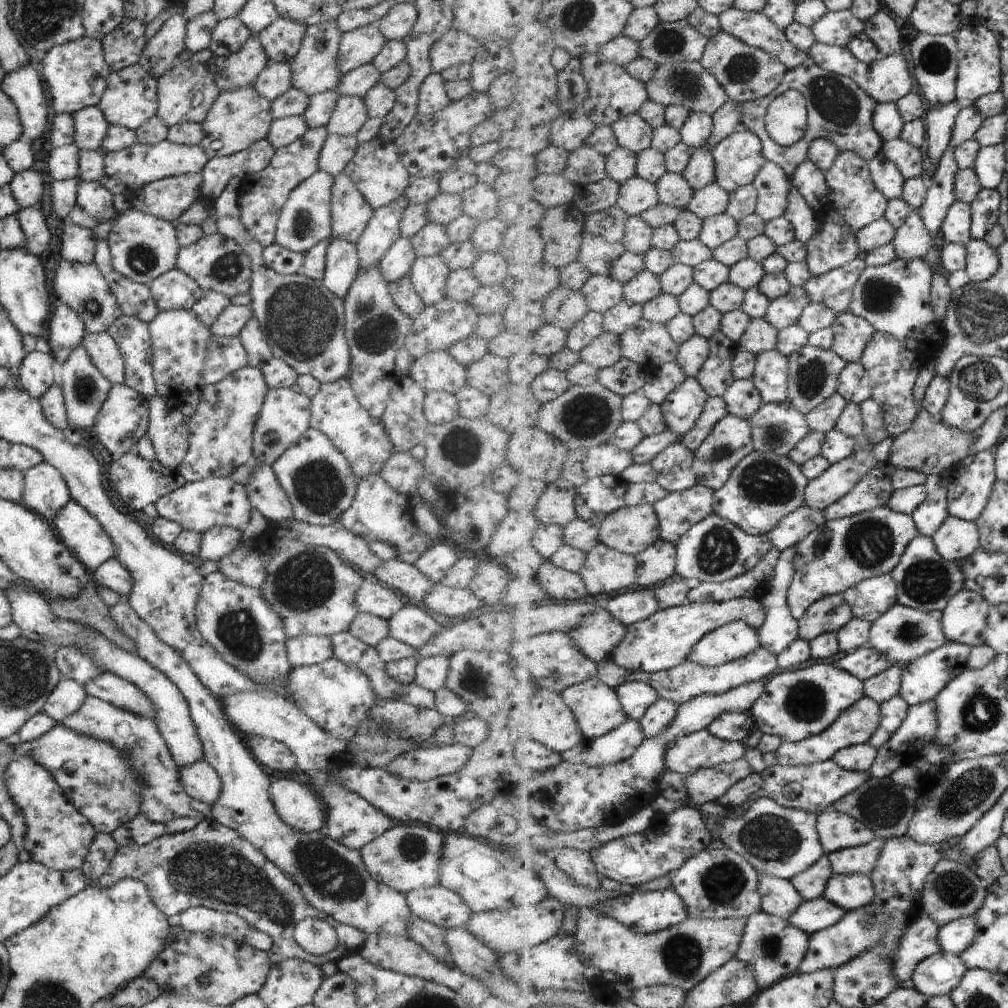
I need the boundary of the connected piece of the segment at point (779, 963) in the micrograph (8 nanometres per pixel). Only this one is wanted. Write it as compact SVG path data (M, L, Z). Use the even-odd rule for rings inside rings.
M763 911L748 920L745 941L742 942L742 949L738 952L736 960L742 960L754 968L760 988L770 989L783 979L799 973L802 962L805 962L811 950L811 936L793 926L789 920Z

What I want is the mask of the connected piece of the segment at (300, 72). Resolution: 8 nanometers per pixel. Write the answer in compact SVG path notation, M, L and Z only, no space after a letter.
M328 20L328 22L320 22L308 27L298 54L289 61L290 68L292 68L293 88L302 90L308 97L326 91L338 90L342 76L344 76L338 68L339 41L342 40L342 36L344 36L344 32L340 32L336 28L336 20Z

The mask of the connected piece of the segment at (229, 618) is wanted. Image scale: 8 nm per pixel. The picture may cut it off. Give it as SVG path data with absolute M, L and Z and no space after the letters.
M214 572L204 577L204 582L200 588L200 598L196 602L196 623L200 634L206 638L214 650L236 670L244 672L250 680L254 682L266 682L266 680L276 680L284 678L291 672L290 660L288 659L286 632L282 618L272 610L272 606L262 597L259 589L249 588L226 578L222 572Z

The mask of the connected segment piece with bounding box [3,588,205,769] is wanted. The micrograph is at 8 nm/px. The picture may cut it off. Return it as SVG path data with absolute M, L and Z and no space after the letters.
M10 588L10 590L3 590L3 592L12 606L13 624L16 624L24 634L38 634L42 640L49 641L56 648L72 646L76 650L84 650L102 670L113 673L136 686L148 698L148 702L152 702L152 710L154 710L154 718L156 718L154 722L158 728L158 734L162 736L166 750L178 769L205 760L202 742L198 738L196 726L190 717L188 704L180 694L180 690L162 672L150 666L138 654L135 655L121 649L94 628L74 622L74 620L60 619L53 615L49 602L46 602L37 592L30 592L26 588Z

